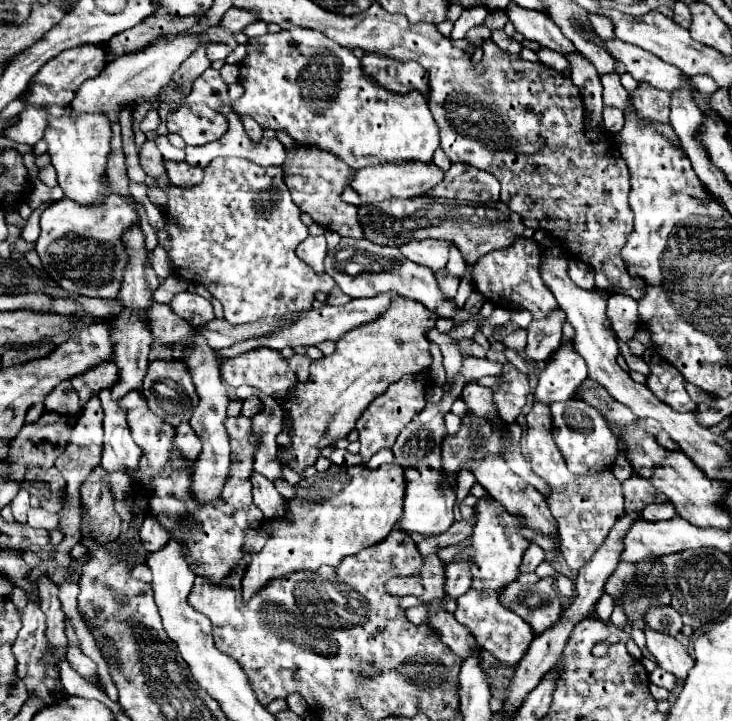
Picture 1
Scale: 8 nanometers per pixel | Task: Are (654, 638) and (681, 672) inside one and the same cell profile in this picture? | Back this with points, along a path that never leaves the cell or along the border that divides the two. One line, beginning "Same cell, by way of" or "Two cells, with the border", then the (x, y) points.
Same cell, by way of (676, 660)

